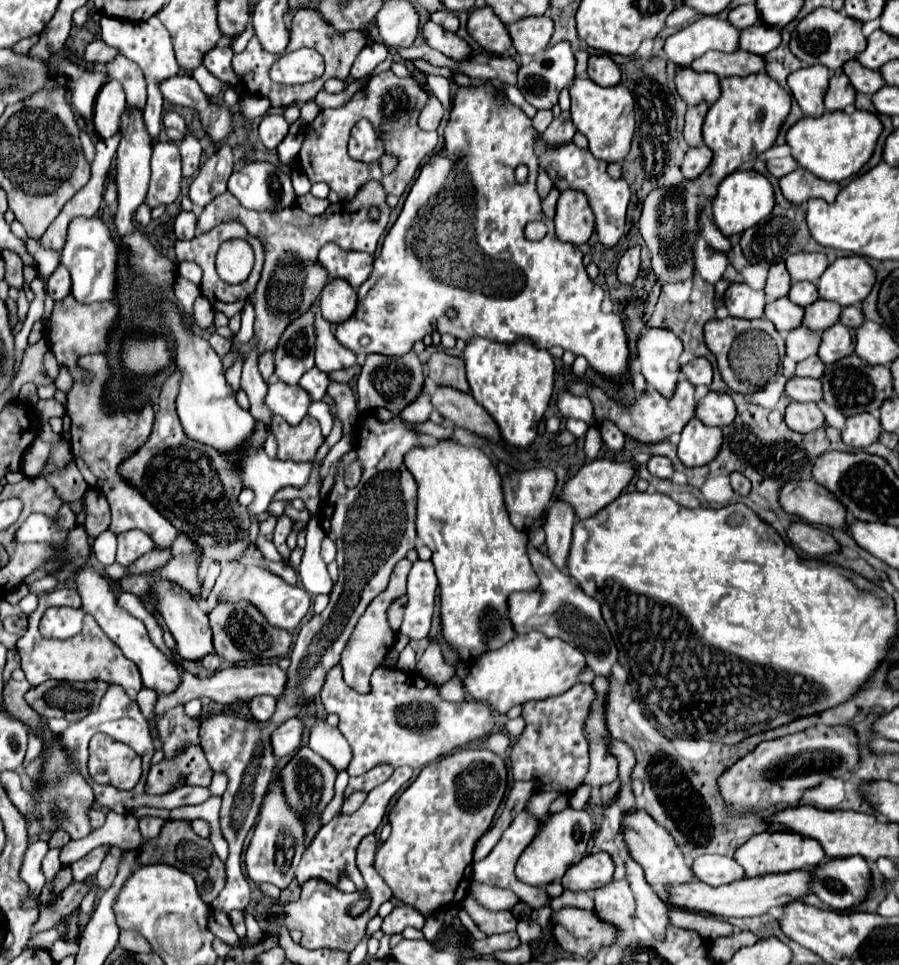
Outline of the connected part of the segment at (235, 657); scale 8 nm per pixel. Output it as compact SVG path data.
M245 602L235 604L219 604L211 610L209 622L213 628L213 646L215 652L225 658L227 662L241 662L241 660L269 660L269 658L283 658L291 650L291 634L287 630L271 628L255 606Z

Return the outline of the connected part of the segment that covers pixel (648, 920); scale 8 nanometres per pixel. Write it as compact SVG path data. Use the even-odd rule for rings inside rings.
M627 856L625 866L627 866L627 882L637 904L637 918L641 918L643 924L655 936L663 936L665 928L669 926L667 906L663 904L659 894L647 884L643 868L631 856Z

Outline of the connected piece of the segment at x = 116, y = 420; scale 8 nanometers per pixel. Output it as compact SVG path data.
M89 354L79 358L79 366L87 368L93 374L93 380L89 384L73 384L73 390L67 394L69 398L67 412L71 416L71 448L73 448L75 464L81 470L87 484L93 488L99 488L99 492L103 492L103 496L109 500L111 516L113 516L109 528L115 534L137 528L147 532L155 540L159 550L167 550L177 536L175 526L163 514L157 512L157 508L143 496L141 490L137 490L123 476L119 476L121 462L133 456L149 440L153 418L155 418L153 404L145 402L143 410L139 412L115 408L115 414L109 414L107 398L103 398L105 384L113 376L109 368L109 360L103 354Z

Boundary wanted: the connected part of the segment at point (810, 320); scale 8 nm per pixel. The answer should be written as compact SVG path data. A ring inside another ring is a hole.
M817 300L815 304L805 308L805 322L803 326L815 330L815 332L823 332L829 326L833 326L835 322L839 322L841 316L841 306L829 300Z

